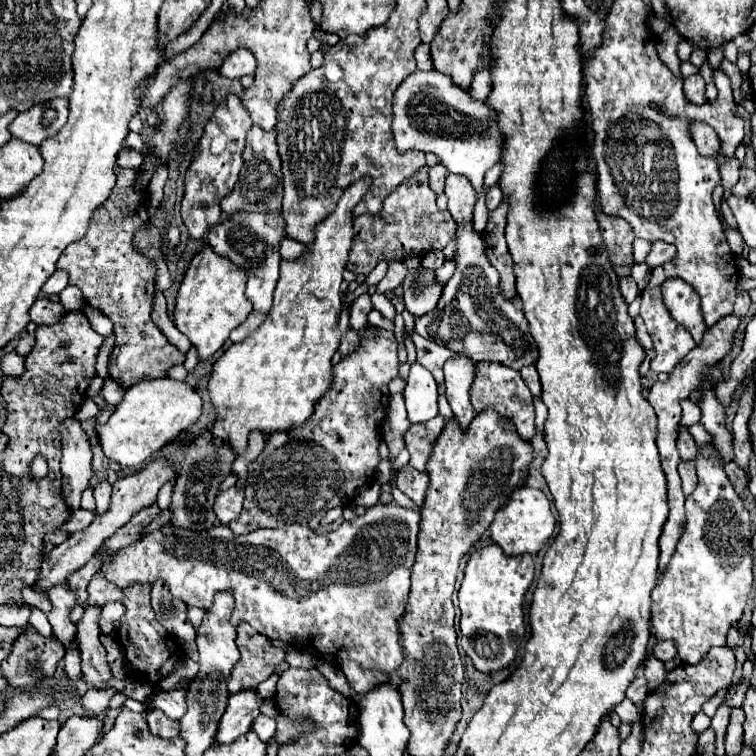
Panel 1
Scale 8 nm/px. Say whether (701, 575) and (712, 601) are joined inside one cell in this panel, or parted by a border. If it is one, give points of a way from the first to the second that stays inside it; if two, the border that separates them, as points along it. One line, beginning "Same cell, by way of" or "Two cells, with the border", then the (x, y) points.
Same cell, by way of (714, 583)

